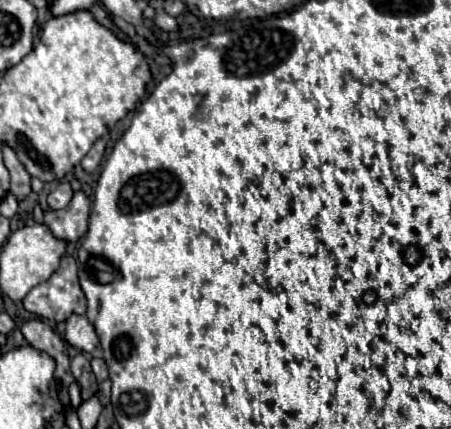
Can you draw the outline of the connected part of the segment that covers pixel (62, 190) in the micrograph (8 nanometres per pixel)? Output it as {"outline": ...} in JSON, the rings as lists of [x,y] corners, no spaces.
{"outline":[[[64,181],[64,183],[60,183],[60,185],[48,195],[48,207],[50,207],[50,209],[64,209],[64,207],[70,203],[72,195],[74,195],[74,191],[72,191],[70,183]]]}

